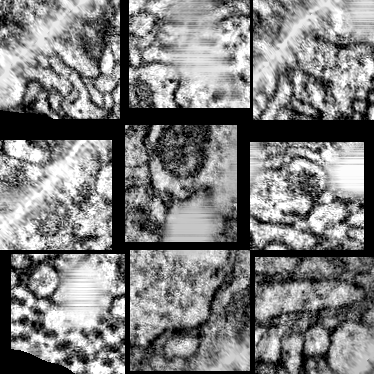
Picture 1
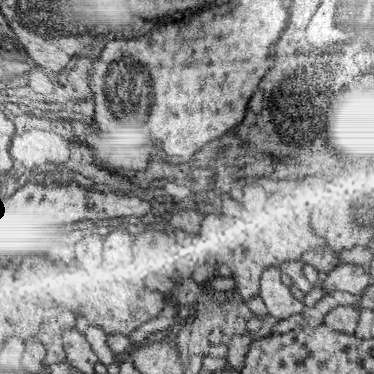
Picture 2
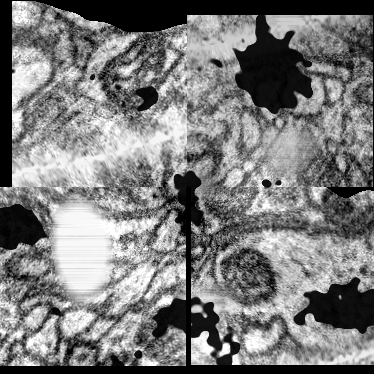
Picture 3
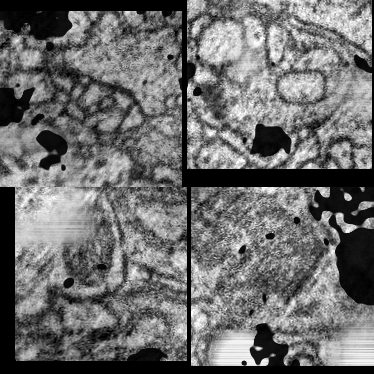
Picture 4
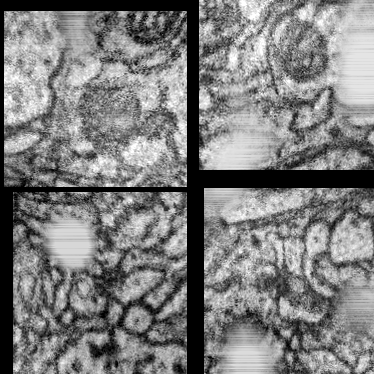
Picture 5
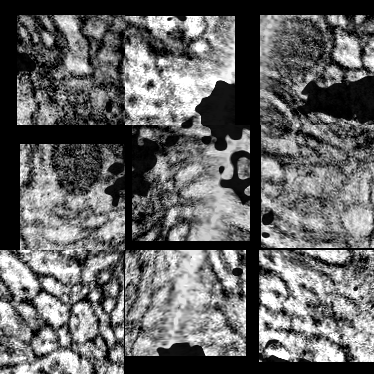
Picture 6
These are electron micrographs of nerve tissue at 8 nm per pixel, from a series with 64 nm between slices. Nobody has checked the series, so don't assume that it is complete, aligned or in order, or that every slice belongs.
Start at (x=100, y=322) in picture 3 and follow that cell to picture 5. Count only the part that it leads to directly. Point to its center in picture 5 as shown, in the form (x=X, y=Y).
(x=163, y=293)

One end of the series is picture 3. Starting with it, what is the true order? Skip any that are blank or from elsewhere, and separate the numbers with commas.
3, 6, 5, 1, 2, 4

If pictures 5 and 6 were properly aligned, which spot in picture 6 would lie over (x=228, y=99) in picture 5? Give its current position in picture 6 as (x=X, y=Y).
(x=345, y=154)

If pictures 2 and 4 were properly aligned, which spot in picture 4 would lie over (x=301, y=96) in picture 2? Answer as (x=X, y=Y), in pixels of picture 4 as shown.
(x=285, y=248)

